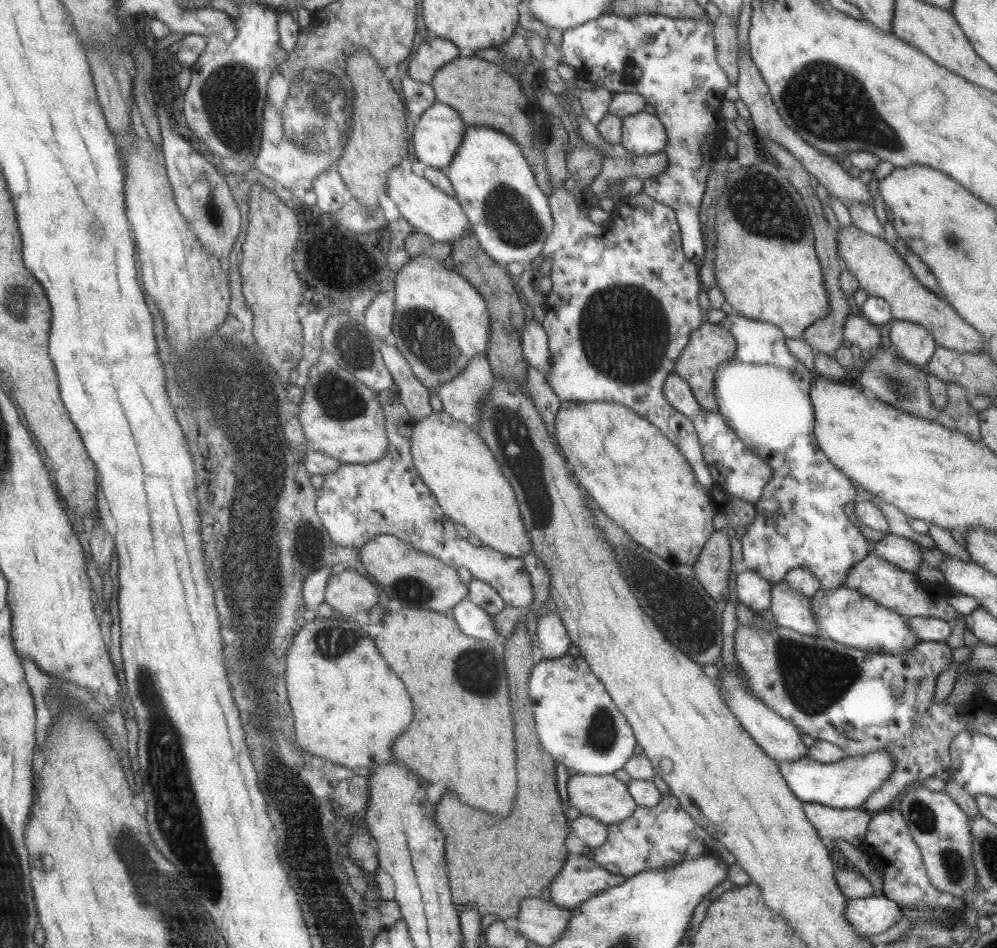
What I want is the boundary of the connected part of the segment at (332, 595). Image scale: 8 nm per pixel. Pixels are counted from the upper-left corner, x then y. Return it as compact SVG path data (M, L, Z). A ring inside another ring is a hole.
M340 568L327 585L325 603L342 618L367 612L379 600L379 584L358 570Z

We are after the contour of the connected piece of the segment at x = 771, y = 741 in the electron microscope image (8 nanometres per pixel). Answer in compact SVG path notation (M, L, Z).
M729 578L729 592L731 595L727 597L727 600L722 605L722 647L720 650L721 660L723 666L721 666L721 672L718 674L719 678L719 692L723 702L727 705L727 709L733 713L733 717L739 722L739 725L747 732L747 735L761 748L761 751L765 753L769 758L772 758L775 762L791 762L800 759L807 753L807 748L804 746L797 729L793 727L787 720L784 720L777 713L770 710L767 705L754 697L744 687L744 684L738 677L736 666L734 665L734 648L733 648L733 631L738 625L735 614L735 603L737 601L735 589L731 586L731 578Z

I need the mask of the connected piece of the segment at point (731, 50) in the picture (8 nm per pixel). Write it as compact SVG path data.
M719 13L712 20L716 59L730 85L738 81L738 52L736 50L736 23L726 14Z

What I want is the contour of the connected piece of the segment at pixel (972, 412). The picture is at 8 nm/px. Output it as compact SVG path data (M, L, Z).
M949 381L946 384L947 406L937 412L934 420L943 428L956 430L971 440L980 442L978 411L965 400L966 390L959 384Z

